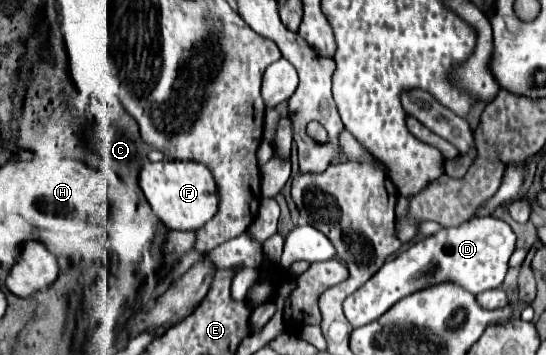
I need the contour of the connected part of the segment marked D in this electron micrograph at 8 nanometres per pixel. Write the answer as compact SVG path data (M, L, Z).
M474 217L456 229L440 229L434 235L414 243L394 259L386 261L380 271L368 279L356 293L344 301L344 315L352 327L362 327L384 315L394 303L438 285L442 281L464 287L472 295L500 287L508 271L508 259L514 251L514 239L510 225L496 217Z

